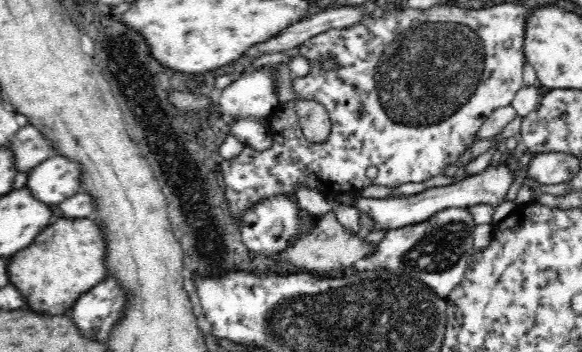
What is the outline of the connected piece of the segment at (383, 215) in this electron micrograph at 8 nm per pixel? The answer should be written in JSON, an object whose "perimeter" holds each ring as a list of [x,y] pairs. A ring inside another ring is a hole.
{"perimeter":[[[503,160],[492,162],[484,171],[468,175],[454,184],[429,188],[416,195],[393,194],[384,199],[359,197],[356,207],[368,215],[373,215],[374,221],[386,230],[398,229],[410,224],[426,220],[430,215],[448,207],[472,207],[478,204],[498,206],[507,201],[506,195],[514,181],[514,172]]]}

